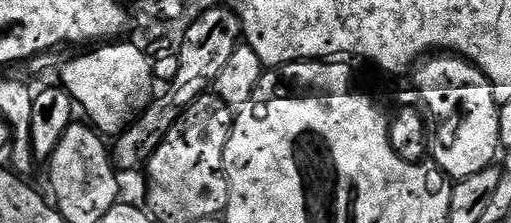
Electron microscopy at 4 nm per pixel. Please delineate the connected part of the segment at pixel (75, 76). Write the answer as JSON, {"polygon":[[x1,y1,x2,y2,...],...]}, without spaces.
{"polygon":[[107,43,94,51,84,52,87,53,84,57,75,58,63,69,62,88,78,108,80,105,91,116,90,124,103,135,123,134,139,114,150,107,157,93,152,58,140,47,119,44,123,43]]}

